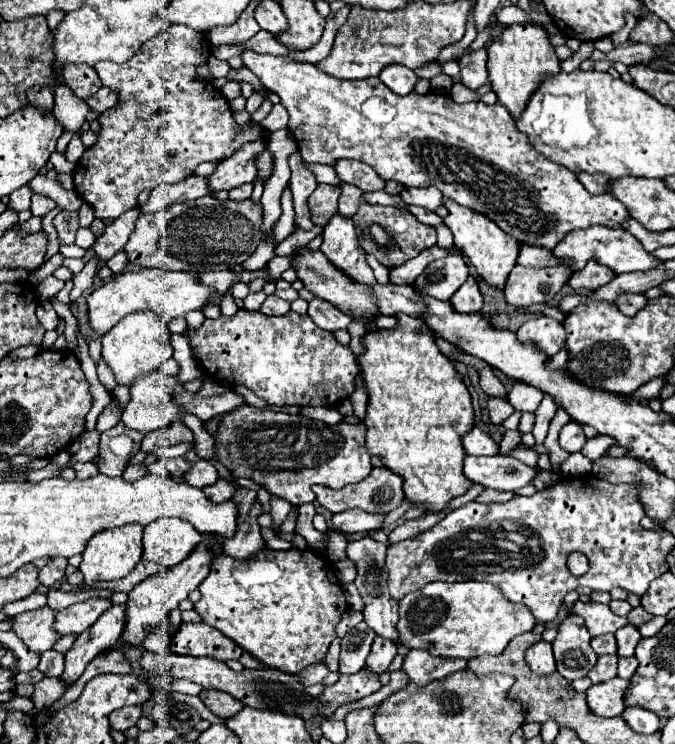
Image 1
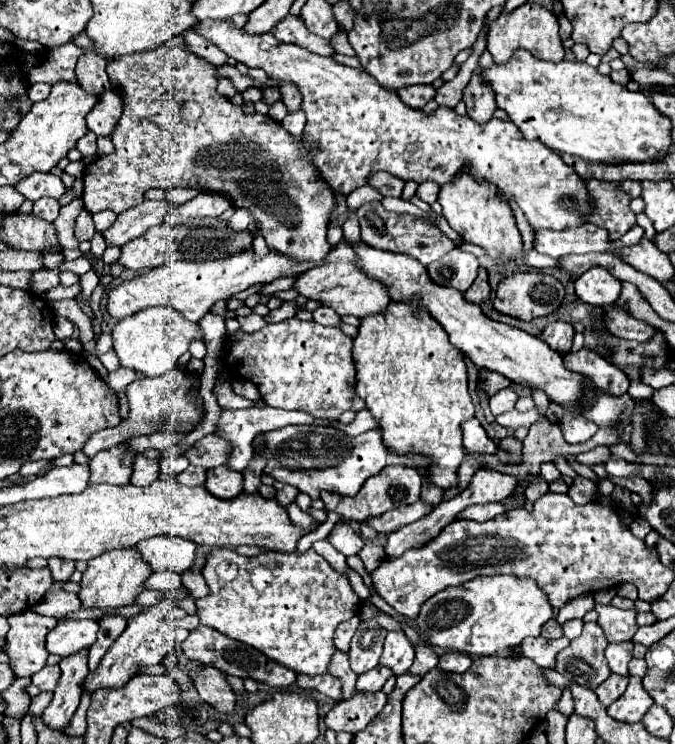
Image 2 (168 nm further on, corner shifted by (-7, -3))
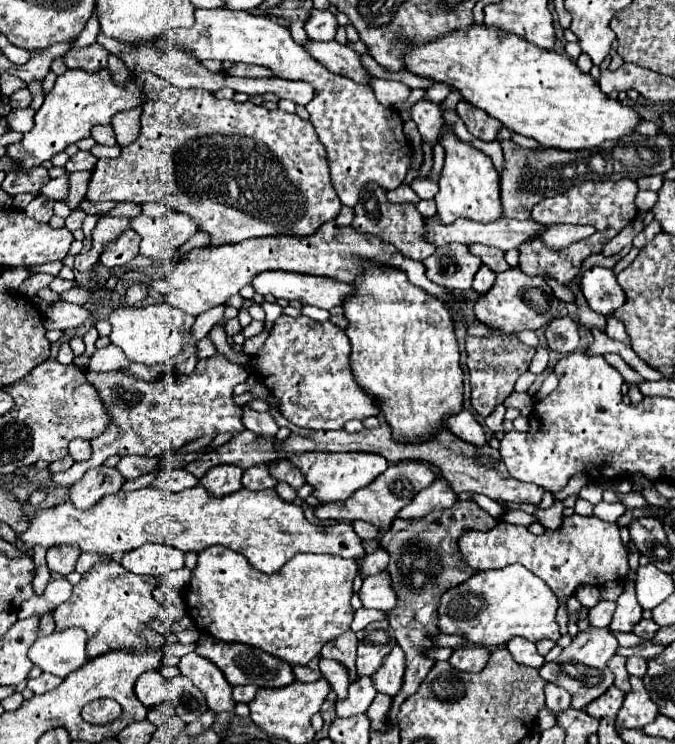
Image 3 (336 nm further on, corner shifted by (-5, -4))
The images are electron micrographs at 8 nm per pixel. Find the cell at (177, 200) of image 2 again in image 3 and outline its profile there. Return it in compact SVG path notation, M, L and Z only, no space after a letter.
M145 203L145 205L141 205L141 209L143 209L143 213L147 217L161 217L161 215L165 215L169 211L163 203Z

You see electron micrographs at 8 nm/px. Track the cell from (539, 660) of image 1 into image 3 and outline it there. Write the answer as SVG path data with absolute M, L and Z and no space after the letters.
M513 637L509 643L507 643L507 649L509 653L513 655L513 659L521 665L529 665L529 667L535 667L539 669L543 663L545 663L545 657L537 653L537 647L535 643L531 643L529 639L525 637Z

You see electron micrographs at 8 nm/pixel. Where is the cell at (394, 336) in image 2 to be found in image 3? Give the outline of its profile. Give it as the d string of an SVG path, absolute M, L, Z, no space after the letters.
M371 263L365 265L365 269L367 269L365 275L355 283L355 295L347 297L345 303L343 303L345 317L349 319L349 327L345 329L345 333L351 341L351 371L353 371L353 377L357 379L359 387L375 399L379 413L383 413L385 421L389 423L389 427L393 431L393 439L407 441L407 443L417 441L417 439L429 439L429 435L437 435L437 431L441 431L441 427L445 427L445 419L463 411L463 369L461 369L461 363L459 363L459 347L457 347L457 339L455 339L453 319L439 299L429 295L425 289L409 283L409 279L403 271L397 271L393 267L375 267Z

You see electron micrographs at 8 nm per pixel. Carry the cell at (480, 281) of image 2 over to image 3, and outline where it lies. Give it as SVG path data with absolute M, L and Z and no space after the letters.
M481 267L475 275L475 281L473 281L473 291L477 291L479 295L483 295L485 291L489 291L495 283L495 273L489 269L489 267Z

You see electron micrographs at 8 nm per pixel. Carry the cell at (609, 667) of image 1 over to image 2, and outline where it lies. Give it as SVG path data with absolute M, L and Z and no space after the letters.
M611 674L609 680L603 682L603 684L595 690L595 694L597 694L599 702L601 702L605 708L609 708L611 702L615 702L615 700L625 692L625 688L627 688L627 678L619 678L619 674Z

